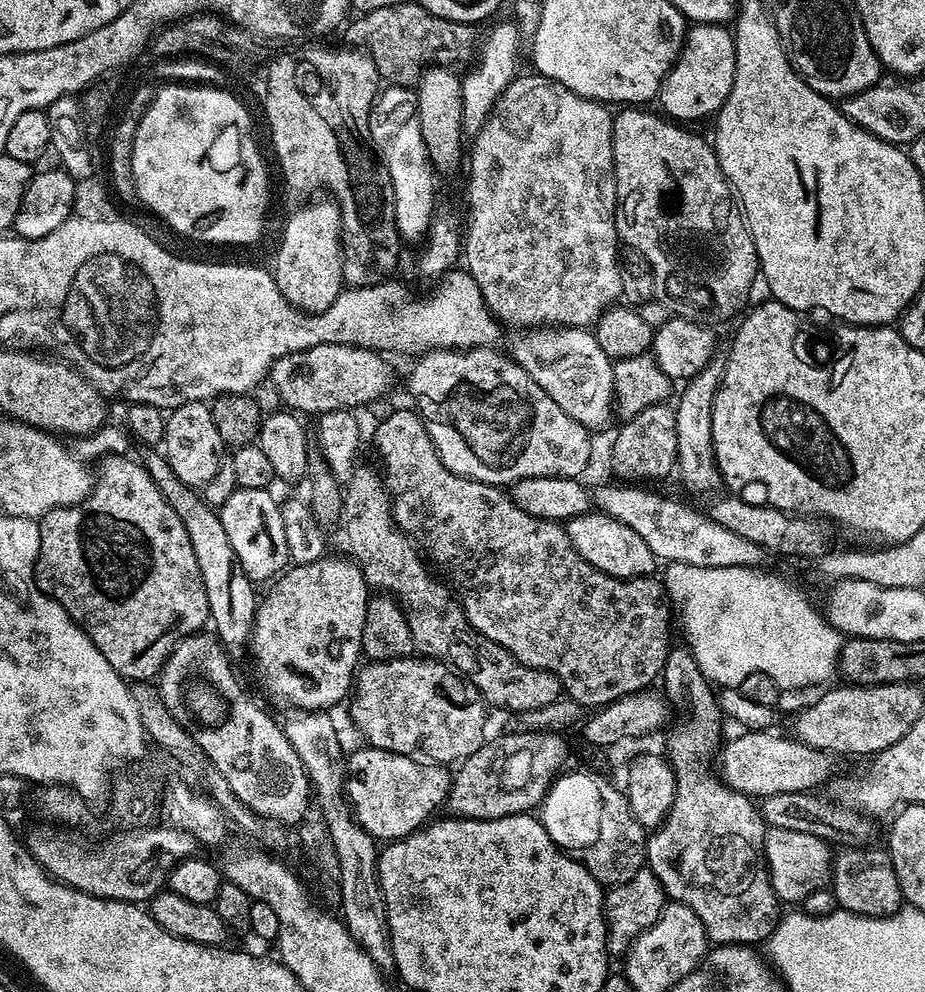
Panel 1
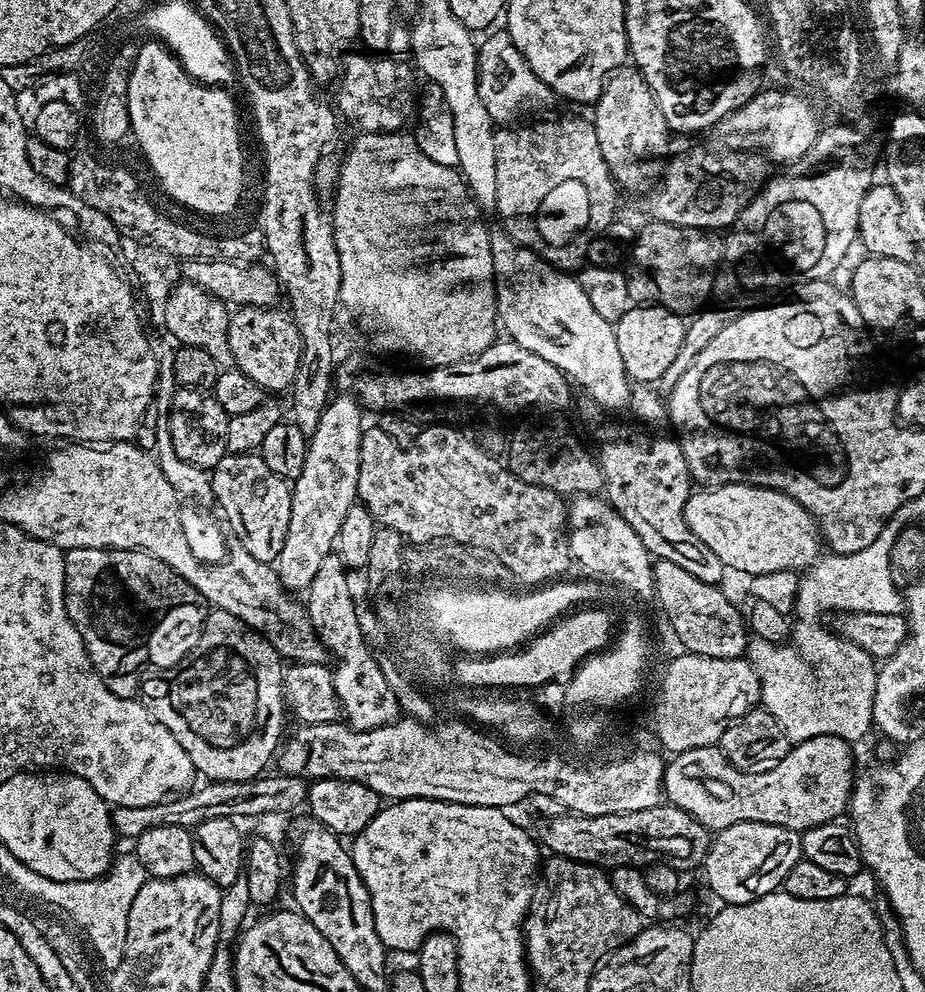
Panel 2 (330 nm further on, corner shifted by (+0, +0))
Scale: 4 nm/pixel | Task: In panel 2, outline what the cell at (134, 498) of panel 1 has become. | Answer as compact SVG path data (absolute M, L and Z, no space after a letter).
M84 548L82 564L88 576L64 576L68 616L78 634L82 634L93 670L118 698L131 700L142 688L136 668L142 667L148 659L162 659L163 644L168 636L179 628L199 625L200 608L204 610L209 605L190 582L146 552L131 548Z

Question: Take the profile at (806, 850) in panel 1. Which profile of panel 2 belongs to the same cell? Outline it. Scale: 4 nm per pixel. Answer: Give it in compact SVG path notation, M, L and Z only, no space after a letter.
M738 822L729 828L719 829L712 837L712 845L708 848L708 853L702 865L702 873L708 879L708 888L717 896L724 900L725 905L745 904L754 902L766 894L777 891L783 885L786 874L790 874L790 866L794 866L801 859L800 854L800 833L774 826L766 822Z

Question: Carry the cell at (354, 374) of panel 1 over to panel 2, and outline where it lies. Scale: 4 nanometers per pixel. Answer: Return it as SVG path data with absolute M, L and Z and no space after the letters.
M245 304L228 316L228 341L236 367L246 374L246 378L254 378L268 394L287 393L291 389L304 353L295 319L287 311L279 312L278 309L276 306L263 308Z

